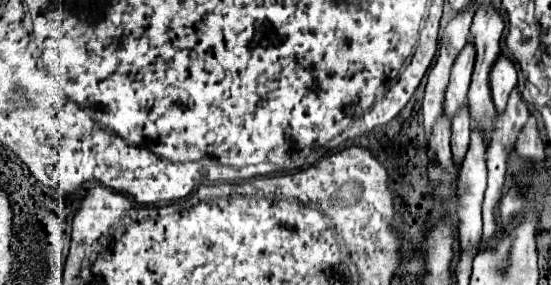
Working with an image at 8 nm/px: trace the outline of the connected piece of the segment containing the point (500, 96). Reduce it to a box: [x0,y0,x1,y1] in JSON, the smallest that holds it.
[492,56,516,114]

